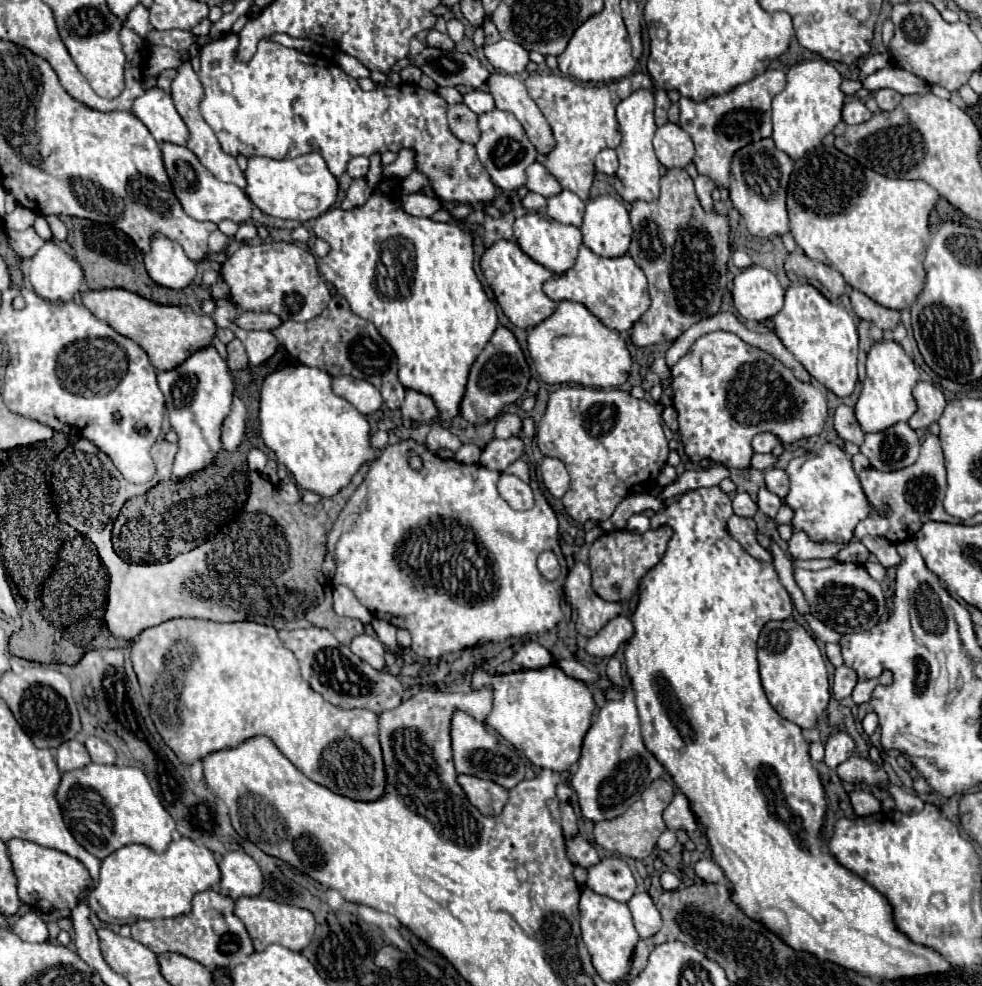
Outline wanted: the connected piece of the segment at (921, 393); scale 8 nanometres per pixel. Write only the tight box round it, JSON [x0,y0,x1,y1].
[908,382,946,430]

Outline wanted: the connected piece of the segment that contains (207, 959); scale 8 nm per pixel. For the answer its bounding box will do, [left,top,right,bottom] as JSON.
[132,890,252,970]

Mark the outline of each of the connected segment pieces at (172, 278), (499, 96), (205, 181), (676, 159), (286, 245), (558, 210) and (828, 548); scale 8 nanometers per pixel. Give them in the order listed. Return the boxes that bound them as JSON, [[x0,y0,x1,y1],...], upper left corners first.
[[144,236,196,290],[488,74,556,154],[162,144,252,224],[654,124,694,168],[220,242,330,322],[546,190,584,226],[788,532,844,560]]

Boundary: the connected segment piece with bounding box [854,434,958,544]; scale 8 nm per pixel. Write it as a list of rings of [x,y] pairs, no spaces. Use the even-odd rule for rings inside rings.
[[[928,434],[922,442],[920,448],[920,458],[916,460],[916,464],[902,468],[898,472],[878,472],[876,468],[864,468],[860,474],[860,484],[870,500],[872,506],[890,506],[892,508],[892,516],[888,518],[880,518],[878,514],[872,514],[870,518],[862,520],[856,526],[856,540],[862,540],[864,536],[882,536],[894,544],[898,542],[906,542],[910,538],[914,538],[914,534],[930,520],[934,522],[952,522],[956,524],[958,520],[954,520],[952,516],[946,514],[946,510],[942,508],[942,500],[944,500],[944,492],[946,492],[946,468],[944,468],[944,456],[942,456],[942,448],[940,448],[940,440],[934,434]]]

